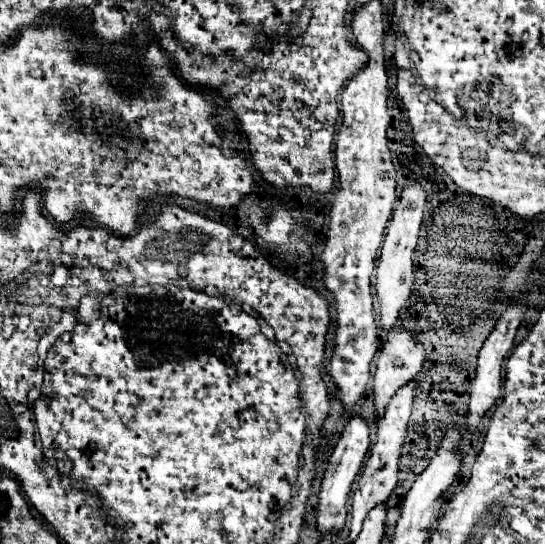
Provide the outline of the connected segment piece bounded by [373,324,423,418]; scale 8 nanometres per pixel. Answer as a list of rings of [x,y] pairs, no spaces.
[[[401,324],[393,328],[393,332],[387,334],[387,342],[383,344],[379,358],[377,358],[377,370],[375,370],[375,380],[373,380],[373,406],[375,406],[375,418],[381,418],[387,410],[387,404],[391,402],[391,396],[407,384],[415,374],[419,374],[423,366],[423,344],[413,342],[413,332],[403,330]]]

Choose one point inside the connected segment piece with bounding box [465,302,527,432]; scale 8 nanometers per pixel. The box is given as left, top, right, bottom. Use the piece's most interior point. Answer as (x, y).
(486, 388)

